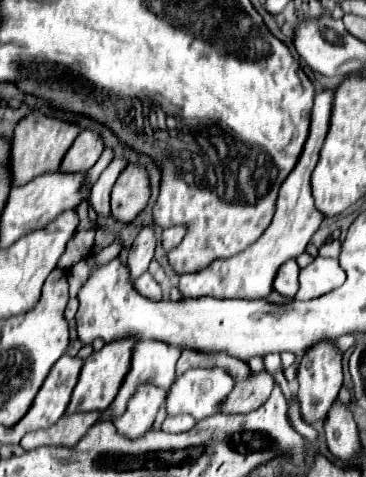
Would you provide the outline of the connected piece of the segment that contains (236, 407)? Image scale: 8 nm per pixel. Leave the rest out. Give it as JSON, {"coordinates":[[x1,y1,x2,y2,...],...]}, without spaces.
{"coordinates":[[250,371,250,379,236,383,228,399,222,403,224,413,250,413,258,409,270,397,274,389,274,377,268,371]]}

